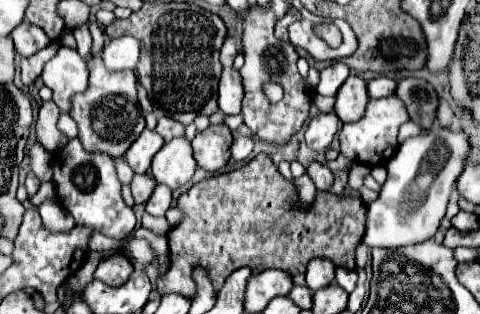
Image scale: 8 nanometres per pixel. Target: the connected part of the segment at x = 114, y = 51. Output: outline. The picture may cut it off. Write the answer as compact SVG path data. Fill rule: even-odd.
M130 35L110 39L102 49L102 59L104 65L112 71L136 69L136 63L140 59L140 41Z

